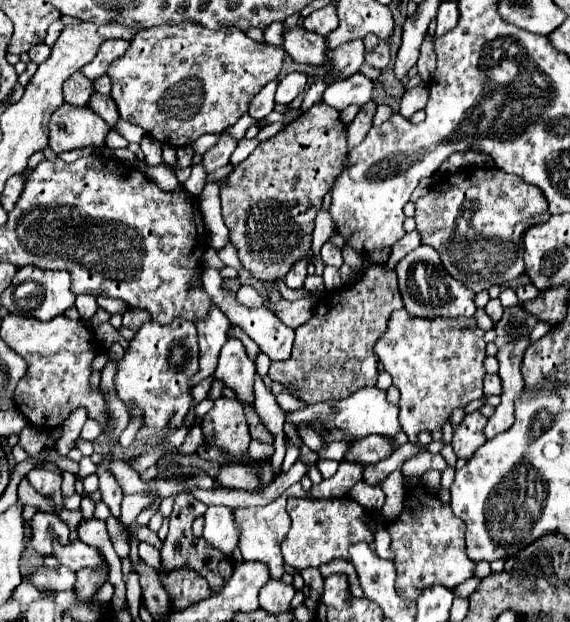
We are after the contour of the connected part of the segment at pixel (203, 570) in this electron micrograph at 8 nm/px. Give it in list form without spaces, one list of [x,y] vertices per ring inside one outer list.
[[[181,492],[181,494],[175,496],[171,522],[169,522],[169,534],[163,542],[161,560],[163,560],[165,570],[175,570],[175,568],[181,568],[181,566],[189,566],[189,568],[197,570],[219,592],[221,586],[227,582],[227,576],[231,576],[231,572],[233,572],[233,560],[231,560],[231,556],[225,556],[225,560],[223,560],[221,552],[215,552],[215,548],[207,548],[207,542],[201,542],[199,538],[193,536],[191,524],[193,524],[195,518],[203,516],[205,510],[207,510],[207,506],[203,502],[199,502],[191,492]]]

